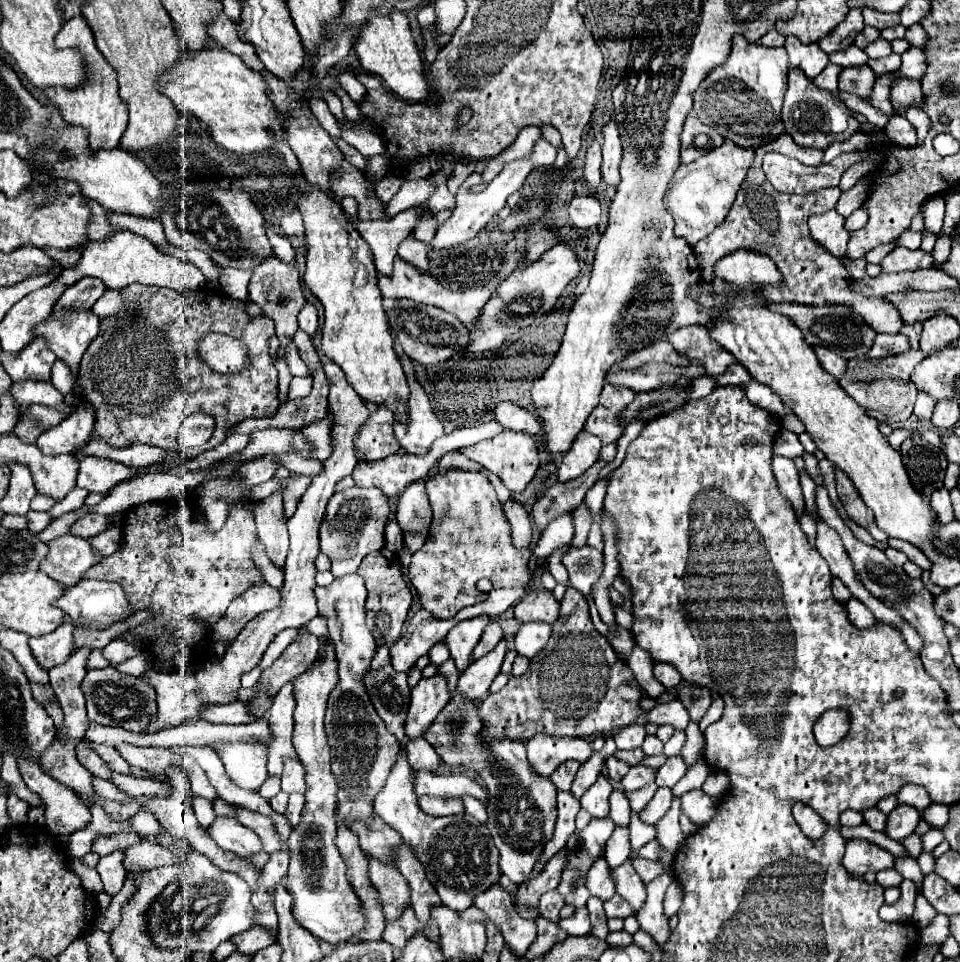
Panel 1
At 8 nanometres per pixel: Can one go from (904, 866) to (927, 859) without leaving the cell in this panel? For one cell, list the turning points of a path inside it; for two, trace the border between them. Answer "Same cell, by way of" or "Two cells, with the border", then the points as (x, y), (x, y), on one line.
Two cells, with the border (917, 859), (917, 862), (921, 867), (921, 872), (924, 875)

